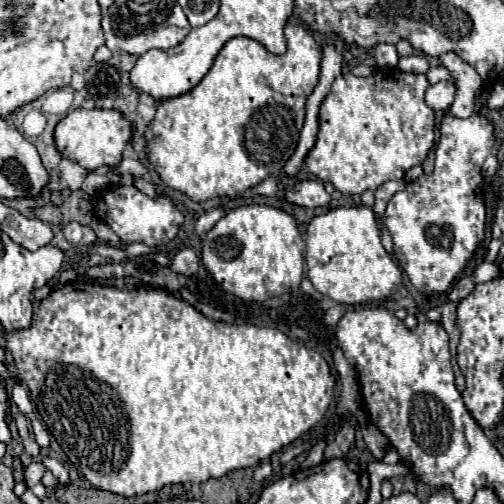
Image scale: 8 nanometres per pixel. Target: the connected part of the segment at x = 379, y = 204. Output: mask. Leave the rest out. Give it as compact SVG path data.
M388 180L388 182L384 182L382 186L378 186L378 188L376 188L374 212L376 212L376 214L382 214L384 208L386 208L386 204L388 204L388 200L390 200L400 188L404 188L404 186L406 186L404 180Z

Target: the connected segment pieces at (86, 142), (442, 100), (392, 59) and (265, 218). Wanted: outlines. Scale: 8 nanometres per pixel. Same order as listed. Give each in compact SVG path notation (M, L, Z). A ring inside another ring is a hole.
M78 108L78 110L72 110L66 118L62 118L56 124L54 142L56 142L58 152L64 158L68 158L68 160L80 164L84 170L92 172L100 166L116 166L120 162L124 146L128 144L128 140L132 136L132 130L134 130L132 122L116 110Z
M438 82L438 84L432 84L428 90L426 90L426 104L432 108L432 110L448 110L454 102L454 84L452 82Z
M378 44L374 48L374 58L376 58L378 68L394 68L398 64L396 46L392 46L392 44Z
M262 204L238 206L234 210L228 210L226 216L222 216L206 234L202 242L202 264L226 292L242 300L264 302L270 296L280 296L300 288L304 274L304 240L298 232L296 220L290 214Z

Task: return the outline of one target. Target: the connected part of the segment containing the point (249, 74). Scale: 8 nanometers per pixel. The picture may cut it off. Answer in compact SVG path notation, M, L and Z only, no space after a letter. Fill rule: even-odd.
M288 24L286 30L286 42L288 42L288 50L284 56L272 56L266 48L262 48L262 44L258 44L256 40L252 38L244 38L244 36L238 36L238 38L232 38L224 44L224 48L218 52L212 68L208 70L208 74L192 88L188 90L186 94L180 94L176 98L166 98L166 100L160 100L158 106L156 106L156 116L150 124L150 138L146 140L146 158L148 162L154 166L154 170L158 172L158 176L162 178L162 182L178 192L182 192L184 196L192 198L194 202L206 202L210 198L218 198L218 196L236 196L256 184L260 184L264 178L268 178L270 174L276 174L282 170L282 166L288 162L288 158L294 154L296 150L296 144L298 144L298 136L300 136L300 130L302 130L302 124L304 124L304 106L306 106L306 98L312 94L312 90L316 88L318 84L318 76L320 76L320 60L322 60L322 52L312 36L312 32L304 26L294 26L294 24Z

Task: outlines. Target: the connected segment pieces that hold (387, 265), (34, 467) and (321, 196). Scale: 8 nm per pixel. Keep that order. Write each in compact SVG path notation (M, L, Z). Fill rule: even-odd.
M364 204L338 206L310 220L306 230L306 264L312 286L348 306L386 300L396 294L402 280L400 268L380 244L374 212Z
M32 462L32 464L24 470L24 484L26 484L26 488L36 486L36 484L40 482L44 470L46 470L46 468L44 468L42 462Z
M306 180L296 182L292 188L284 188L284 198L292 204L304 206L304 208L318 208L330 204L330 194L324 190L324 184L320 180Z

